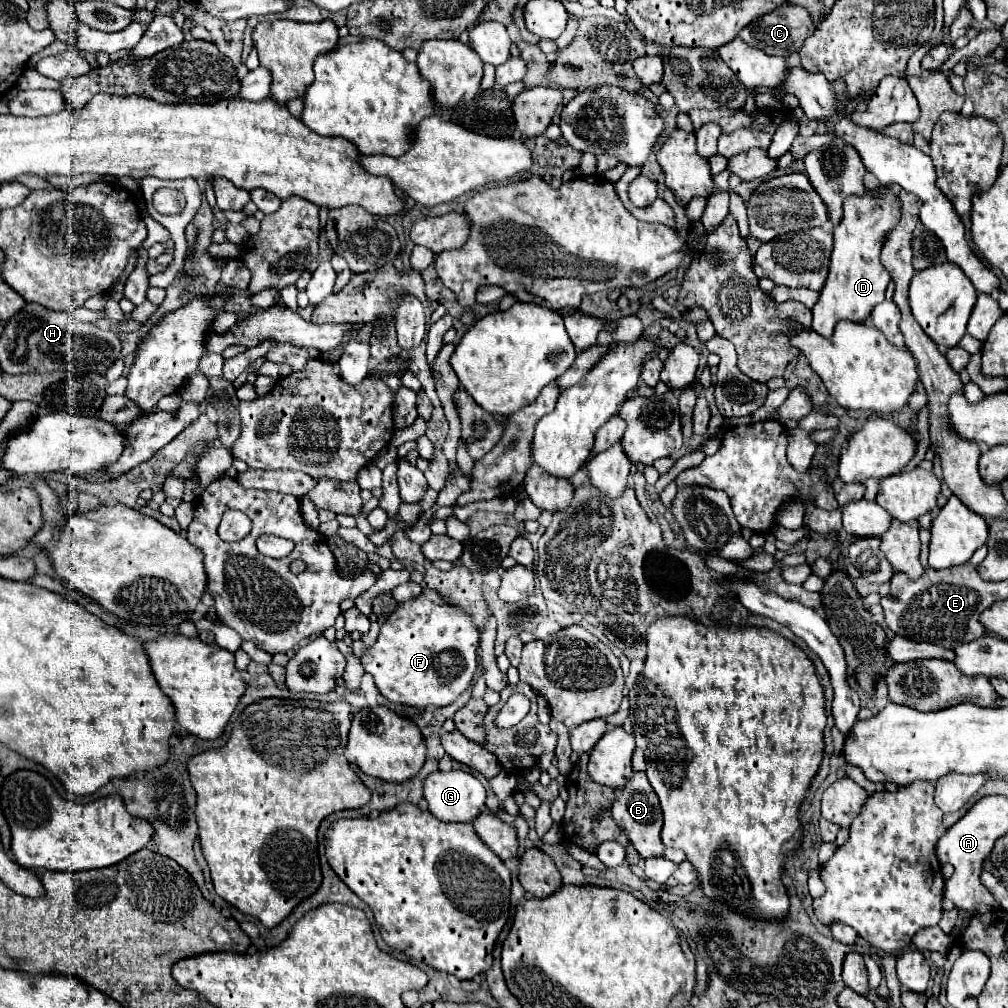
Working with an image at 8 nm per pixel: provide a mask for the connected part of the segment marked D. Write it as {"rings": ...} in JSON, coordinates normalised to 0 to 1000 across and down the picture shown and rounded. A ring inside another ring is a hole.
{"rings":[[[872,187],[858,188],[856,194],[844,194],[836,200],[836,216],[826,230],[826,250],[822,262],[822,274],[814,288],[811,302],[805,306],[805,325],[816,333],[824,333],[830,317],[856,319],[864,308],[878,298],[878,286],[884,280],[884,272],[874,260],[876,236],[892,220],[892,194],[886,190],[872,190]]]}

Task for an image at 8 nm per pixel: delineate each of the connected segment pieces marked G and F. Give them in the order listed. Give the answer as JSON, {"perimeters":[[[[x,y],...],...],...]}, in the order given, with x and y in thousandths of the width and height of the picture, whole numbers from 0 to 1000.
{"perimeters":[[[[434,764],[422,772],[422,794],[426,806],[439,815],[469,815],[469,812],[481,804],[481,782],[467,766]]],[[[424,585],[414,593],[398,597],[392,607],[386,609],[386,613],[380,617],[374,637],[364,643],[364,647],[358,651],[358,659],[362,667],[366,667],[376,683],[376,687],[388,694],[390,698],[402,698],[402,700],[414,700],[418,704],[430,700],[438,702],[443,698],[449,698],[467,679],[471,667],[473,667],[473,645],[475,645],[475,625],[469,619],[469,613],[463,611],[457,603],[443,597],[434,585]]]]}

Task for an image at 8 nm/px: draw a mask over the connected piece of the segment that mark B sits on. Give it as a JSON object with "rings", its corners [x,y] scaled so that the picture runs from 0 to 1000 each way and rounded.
{"rings":[[[628,768],[626,774],[618,784],[612,786],[612,796],[604,802],[606,812],[612,815],[612,819],[622,827],[624,835],[630,839],[630,843],[638,851],[650,851],[658,849],[660,839],[656,835],[656,819],[658,819],[658,808],[654,802],[654,792],[648,786],[644,774],[640,768]]]}

